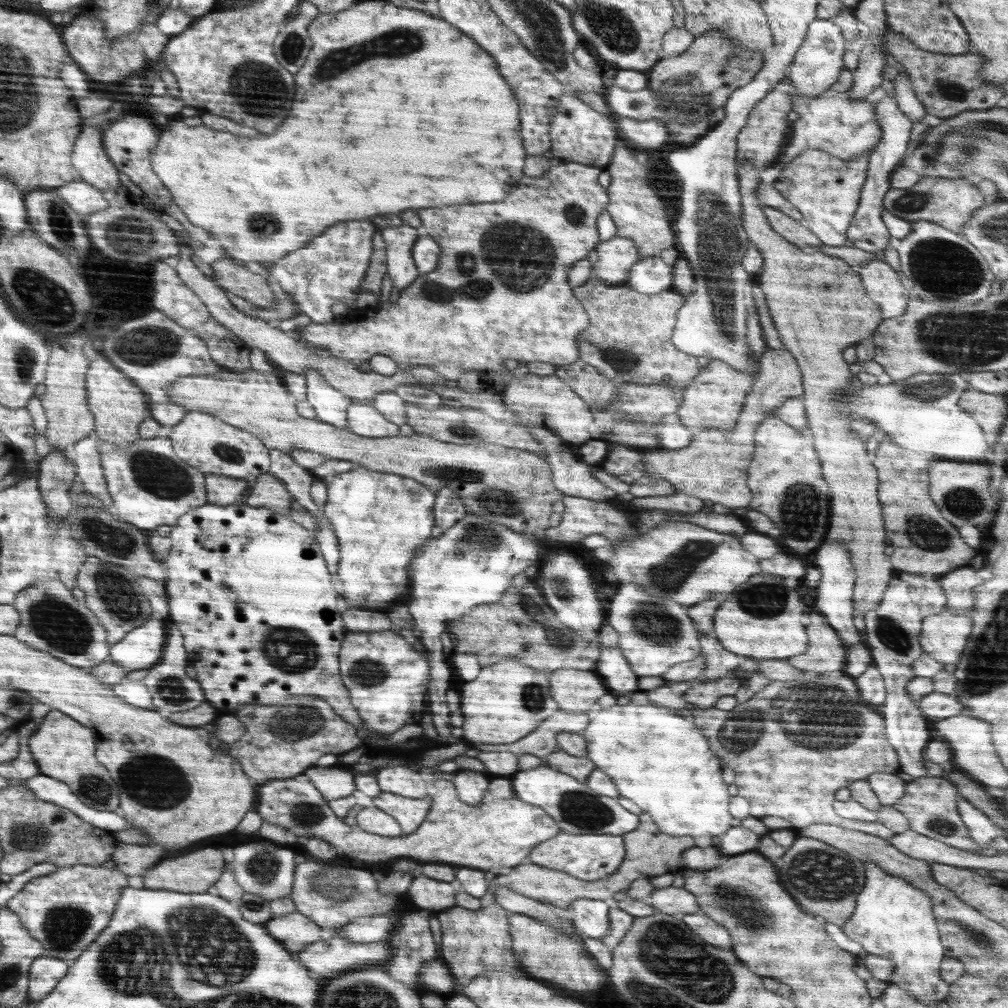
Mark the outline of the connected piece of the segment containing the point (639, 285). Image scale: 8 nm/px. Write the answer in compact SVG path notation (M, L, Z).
M659 256L638 260L629 270L628 279L623 284L634 292L658 294L673 287L673 266L666 264Z

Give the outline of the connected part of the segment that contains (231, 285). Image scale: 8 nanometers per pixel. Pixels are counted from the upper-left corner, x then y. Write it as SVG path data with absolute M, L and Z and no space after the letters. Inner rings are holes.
M222 258L211 264L214 268L215 284L236 296L252 301L260 308L272 306L276 295L265 275L255 274L234 259Z

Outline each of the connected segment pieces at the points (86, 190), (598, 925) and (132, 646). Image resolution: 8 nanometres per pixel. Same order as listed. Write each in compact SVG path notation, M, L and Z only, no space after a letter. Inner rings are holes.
M82 178L79 181L63 184L62 187L56 188L56 192L62 196L62 200L66 200L70 208L74 208L74 212L80 214L92 214L109 207L104 192Z
M578 899L568 909L581 937L604 938L609 933L609 906L606 901Z
M149 616L146 623L135 628L120 642L112 644L109 661L127 668L129 672L140 669L150 671L162 656L164 642L164 624Z

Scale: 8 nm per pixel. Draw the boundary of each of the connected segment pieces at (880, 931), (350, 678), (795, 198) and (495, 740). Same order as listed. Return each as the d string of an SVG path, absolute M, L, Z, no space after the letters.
M863 862L863 865L866 877L864 888L857 896L852 916L841 929L848 938L860 942L867 953L885 956L894 963L895 971L888 979L888 984L900 986L925 1005L938 1004L950 994L950 991L949 985L940 976L940 961L945 956L945 950L930 897L907 880L884 872L877 864Z
M388 630L386 632L348 631L343 648L344 650L340 651L340 672L343 673L343 683L350 693L351 704L356 704L356 710L368 730L392 734L406 724L420 724L422 716L426 714L422 698L430 684L430 664L424 652L412 648L412 644L408 643L400 633L394 634Z
M803 150L800 156L784 167L772 185L800 211L804 218L801 226L808 228L823 245L843 246L847 241L846 232L858 208L867 170L866 156L840 160L823 150Z
M505 658L485 666L476 680L466 682L462 692L464 738L476 744L510 744L528 736L546 718L560 710L550 696L549 674L522 664L518 659Z

